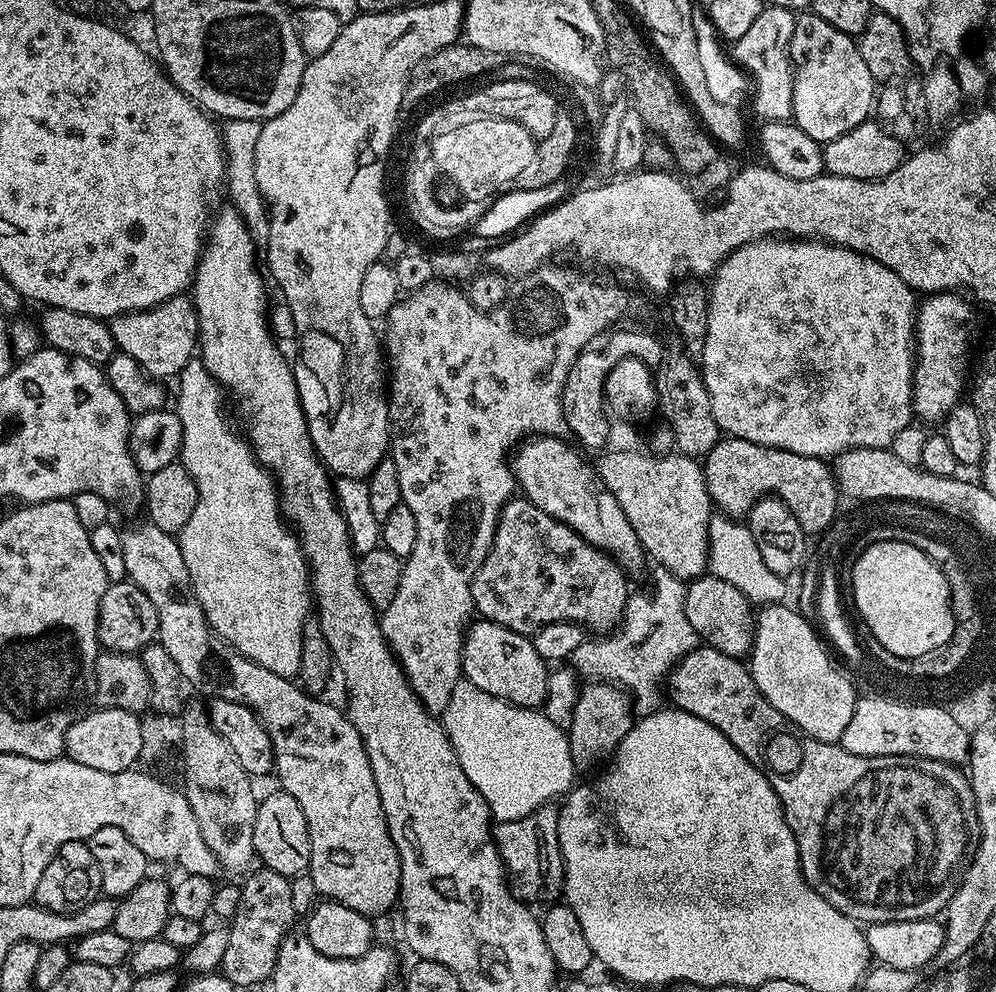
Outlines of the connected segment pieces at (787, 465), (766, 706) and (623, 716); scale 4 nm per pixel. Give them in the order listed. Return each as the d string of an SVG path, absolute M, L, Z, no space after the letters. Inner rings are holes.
M737 436L721 438L703 457L704 485L710 494L713 505L723 515L733 518L744 518L758 501L766 496L775 496L777 500L798 518L798 526L808 526L808 534L824 534L829 528L824 524L810 526L808 520L802 518L800 510L808 510L812 504L810 490L814 492L814 476L822 476L822 465L825 461L818 456L803 456L790 450L762 446L758 442L746 442Z
M697 646L692 652L686 653L677 662L675 668L669 672L666 679L666 696L668 700L672 699L669 701L675 707L694 714L698 718L710 722L718 730L722 730L722 734L726 734L726 738L730 738L730 742L734 742L736 749L758 771L763 772L764 777L770 782L774 794L778 794L786 822L798 842L800 869L806 882L819 896L826 898L826 902L830 902L830 906L834 906L843 916L849 916L850 919L864 926L885 924L886 922L906 922L907 920L930 920L939 917L947 909L950 898L954 898L960 885L960 878L968 868L973 854L976 853L980 823L976 817L976 803L972 793L971 779L957 765L938 762L925 756L859 756L858 754L850 754L850 750L843 748L839 742L827 744L821 740L814 740L810 736L797 734L790 730L788 719L778 710L774 710L774 706L770 706L770 702L766 702L766 698L754 682L751 671L745 665L743 668L740 664L743 663L737 657L727 656L707 646Z
M585 683L580 689L578 706L574 706L574 722L566 729L573 769L577 773L588 772L591 768L599 769L603 760L611 761L633 723L633 697L624 688L613 683Z

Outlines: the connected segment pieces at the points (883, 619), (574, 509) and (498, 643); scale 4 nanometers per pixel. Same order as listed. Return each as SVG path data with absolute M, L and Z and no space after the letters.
M904 541L899 544L879 544L873 552L859 554L858 561L860 564L852 572L852 596L856 599L854 608L874 638L882 642L886 650L902 659L912 659L938 650L950 640L955 620L951 592L942 569L930 557L925 556L922 550Z
M559 435L533 436L515 449L510 467L519 491L524 491L521 493L535 508L573 528L590 542L590 546L608 553L625 573L642 571L646 553L638 534L634 534L634 526L630 526L630 518L622 514L622 506L618 506L614 494L606 490L595 467L587 464L566 441L560 439L564 438Z
M483 618L465 631L460 670L463 679L469 680L478 690L486 690L519 708L539 709L546 698L549 665L534 650L525 633L498 626Z

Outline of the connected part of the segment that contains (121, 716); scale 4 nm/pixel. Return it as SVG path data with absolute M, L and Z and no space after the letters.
M97 707L96 712L92 711L85 711L80 720L66 730L64 751L67 759L82 762L82 766L90 766L94 770L129 771L142 754L141 717L130 710Z

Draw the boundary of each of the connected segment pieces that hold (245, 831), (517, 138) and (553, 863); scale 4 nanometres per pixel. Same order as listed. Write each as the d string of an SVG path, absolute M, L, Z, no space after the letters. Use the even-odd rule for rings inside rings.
M187 705L181 713L183 728L178 734L180 747L182 746L182 760L184 762L184 784L182 791L190 802L190 808L198 820L198 828L202 833L203 841L210 847L214 854L217 867L221 873L226 873L230 878L243 875L255 861L254 846L254 821L257 818L258 796L255 796L252 784L253 779L248 775L243 766L238 762L230 744L216 730L208 720L207 709L203 706Z
M486 118L438 134L432 139L432 148L439 175L448 179L464 200L472 200L507 189L534 158L537 143L530 130L518 122Z
M545 806L526 818L502 820L493 827L492 838L496 841L512 893L529 906L548 906L564 895L564 863L558 846L559 817L555 807Z

